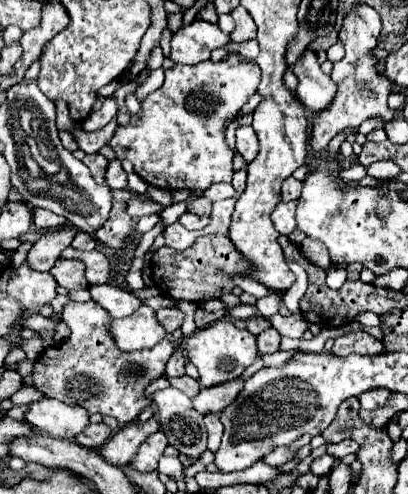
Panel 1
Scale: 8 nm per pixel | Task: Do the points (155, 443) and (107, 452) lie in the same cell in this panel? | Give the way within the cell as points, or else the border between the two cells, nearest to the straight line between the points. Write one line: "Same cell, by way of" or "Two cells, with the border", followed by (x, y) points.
Two cells, with the border (128, 465), (130, 460), (136, 455), (138, 448), (144, 443), (144, 440), (150, 434), (158, 432), (159, 429)

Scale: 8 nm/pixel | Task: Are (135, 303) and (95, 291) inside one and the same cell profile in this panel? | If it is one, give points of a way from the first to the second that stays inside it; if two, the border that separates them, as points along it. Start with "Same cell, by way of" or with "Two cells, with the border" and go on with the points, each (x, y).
Same cell, by way of (115, 294)

